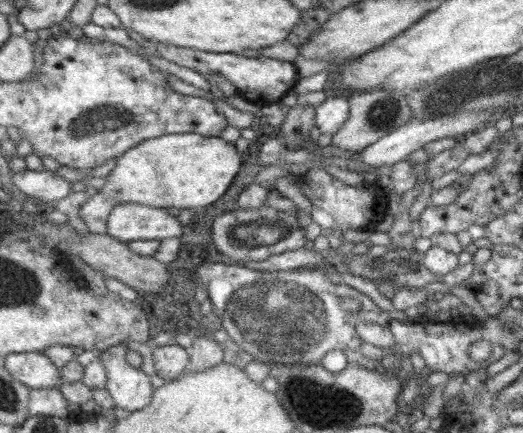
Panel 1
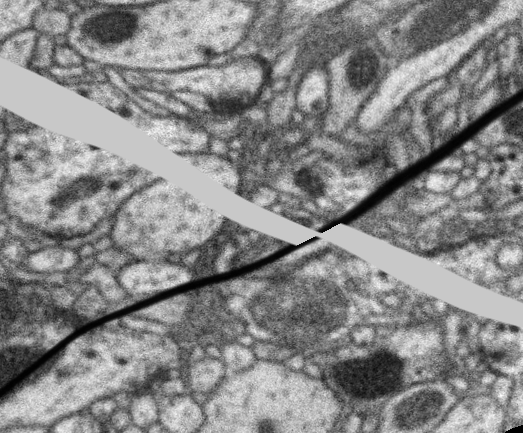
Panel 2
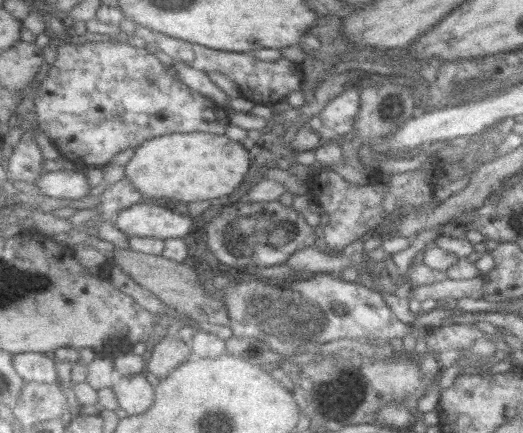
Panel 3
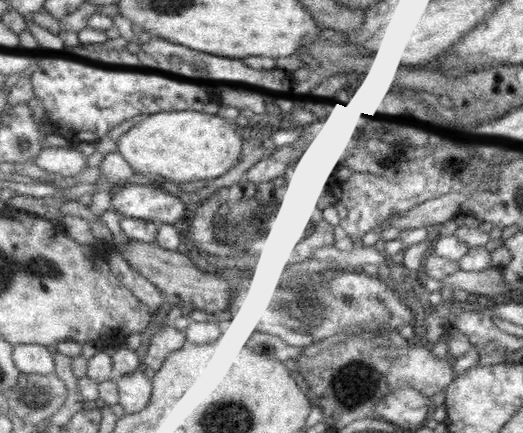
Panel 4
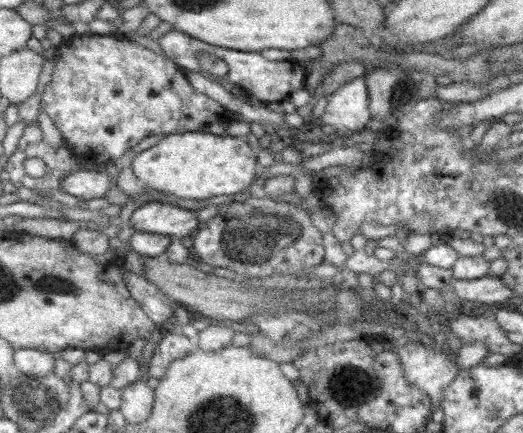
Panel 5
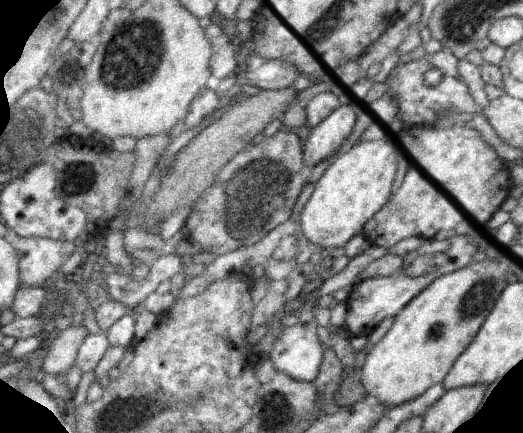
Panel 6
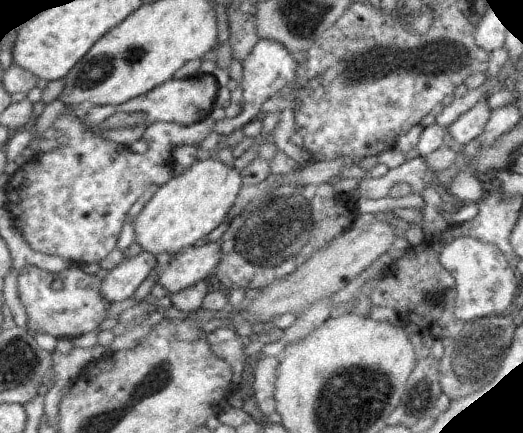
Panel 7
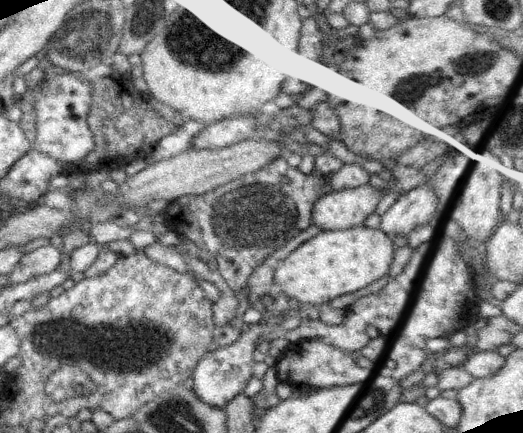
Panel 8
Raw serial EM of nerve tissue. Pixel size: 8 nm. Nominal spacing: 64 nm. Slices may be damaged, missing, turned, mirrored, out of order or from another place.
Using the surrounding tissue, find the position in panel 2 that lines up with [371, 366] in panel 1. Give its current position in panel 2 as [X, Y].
[399, 329]

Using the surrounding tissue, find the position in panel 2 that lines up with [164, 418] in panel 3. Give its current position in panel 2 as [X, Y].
[220, 432]

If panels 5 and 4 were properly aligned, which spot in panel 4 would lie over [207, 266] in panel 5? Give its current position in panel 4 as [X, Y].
[199, 256]

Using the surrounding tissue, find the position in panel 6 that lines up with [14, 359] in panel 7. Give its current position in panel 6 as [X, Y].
[458, 21]

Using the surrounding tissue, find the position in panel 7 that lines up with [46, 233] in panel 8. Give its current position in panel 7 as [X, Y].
[472, 153]

